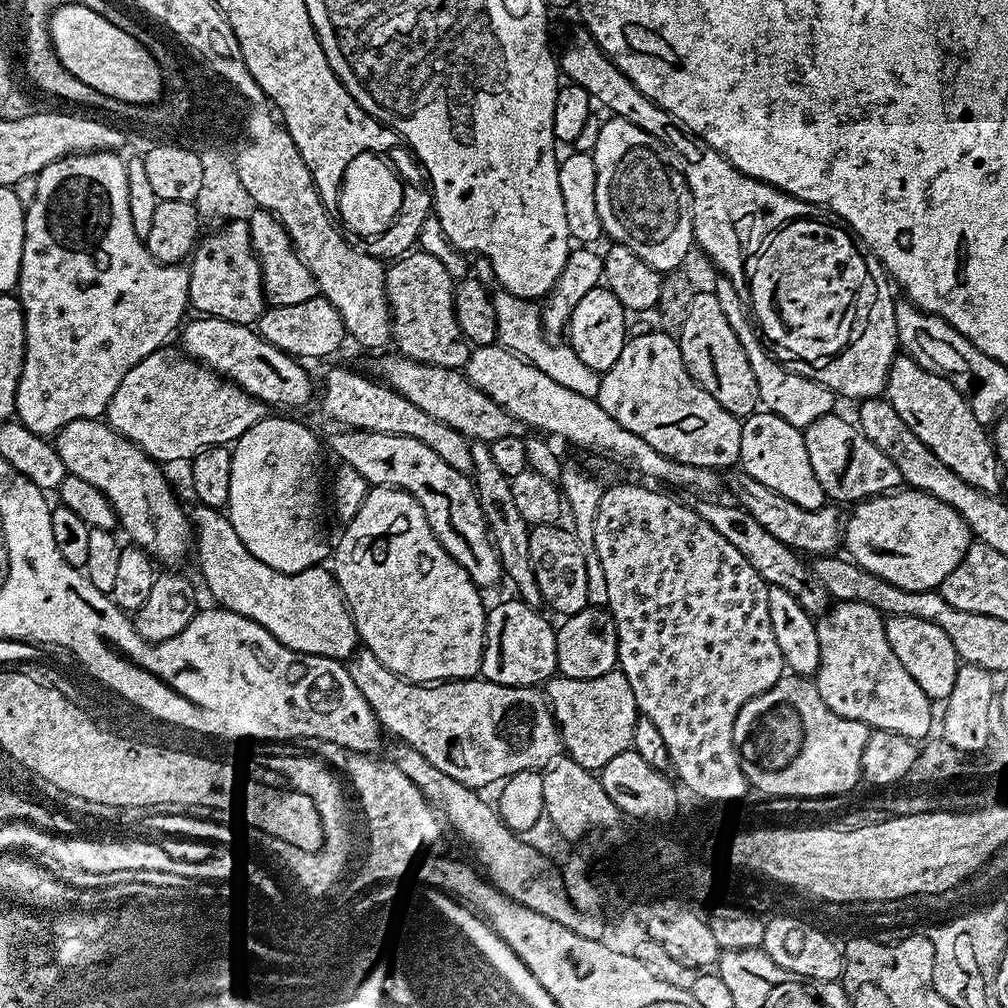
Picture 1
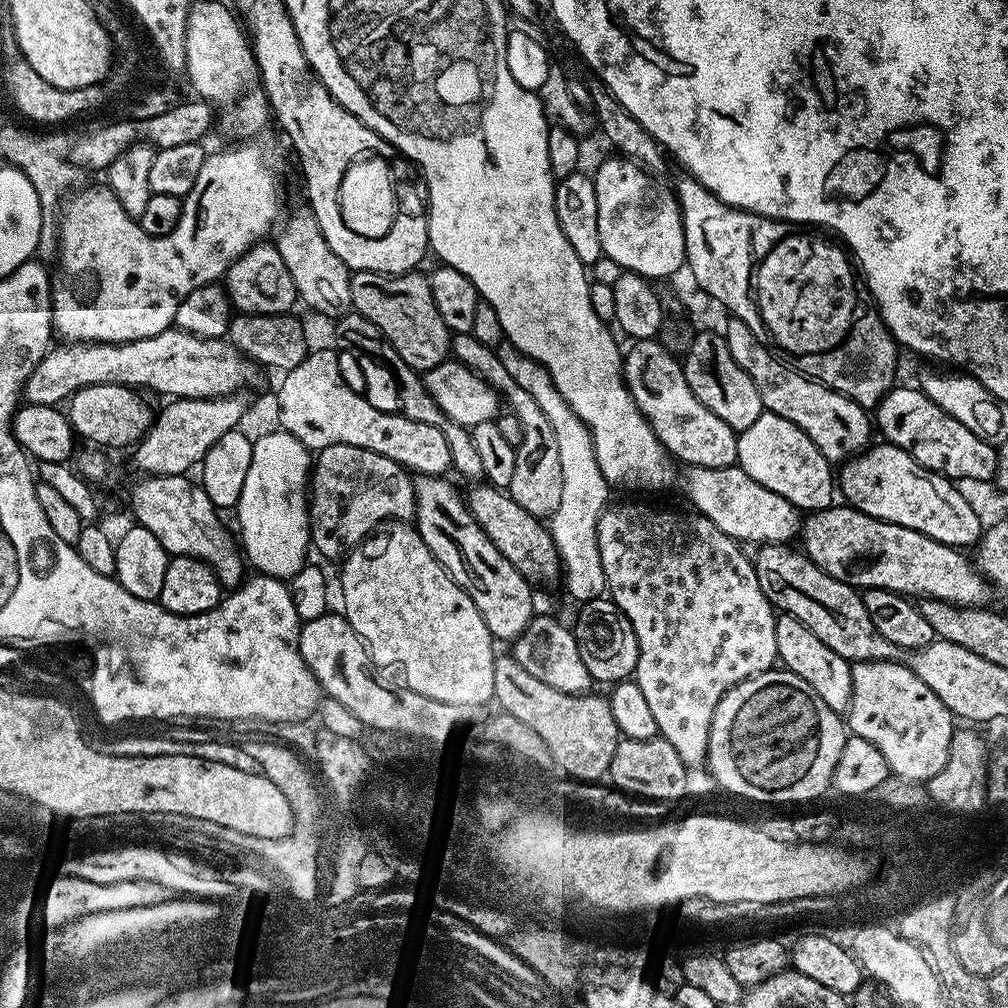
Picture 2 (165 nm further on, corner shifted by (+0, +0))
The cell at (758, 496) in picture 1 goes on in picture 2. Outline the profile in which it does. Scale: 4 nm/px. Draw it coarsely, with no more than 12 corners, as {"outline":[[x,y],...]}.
{"outline":[[851,506],[809,511],[804,555],[857,590],[967,608],[992,585],[961,549]]}

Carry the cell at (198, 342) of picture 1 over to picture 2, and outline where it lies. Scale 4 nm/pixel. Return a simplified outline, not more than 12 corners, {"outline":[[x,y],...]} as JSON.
{"outline":[[175,326],[121,344],[64,342],[29,404],[95,384],[164,398],[231,396],[258,365],[231,340]]}

